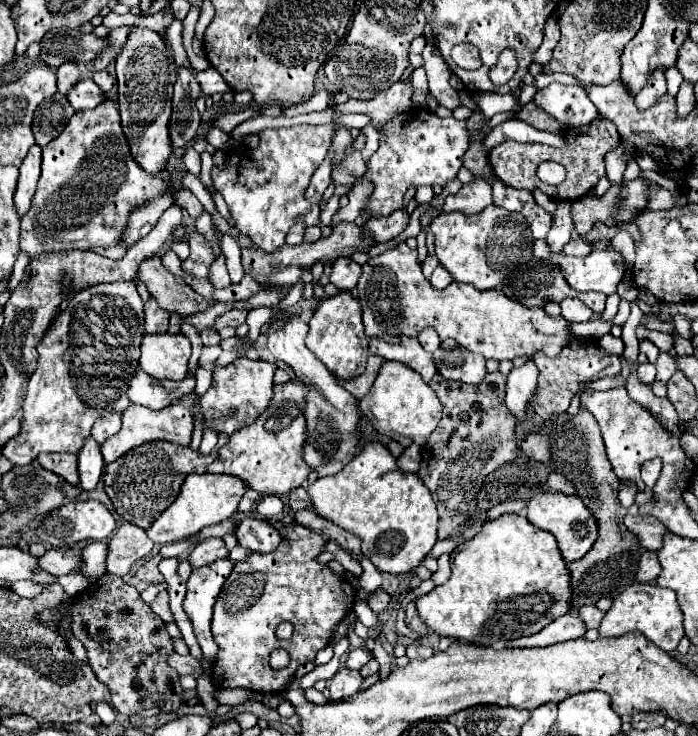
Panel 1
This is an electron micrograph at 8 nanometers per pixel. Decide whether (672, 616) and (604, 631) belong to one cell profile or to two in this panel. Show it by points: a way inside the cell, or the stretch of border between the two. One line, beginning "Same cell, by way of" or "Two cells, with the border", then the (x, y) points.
Same cell, by way of (661, 618), (618, 617)

